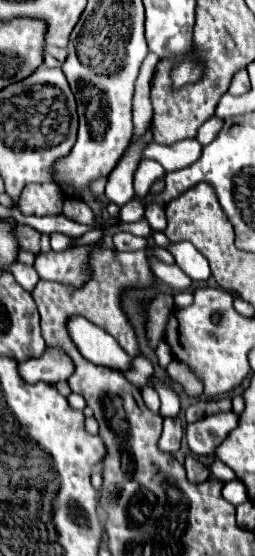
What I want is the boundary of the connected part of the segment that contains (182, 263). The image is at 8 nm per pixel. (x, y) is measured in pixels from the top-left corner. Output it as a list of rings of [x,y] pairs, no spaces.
[[[152,232],[154,240],[158,246],[170,250],[170,254],[174,256],[174,262],[186,272],[192,276],[192,280],[198,280],[198,282],[206,282],[212,272],[210,272],[210,266],[208,266],[208,260],[190,244],[190,242],[170,242],[166,238],[166,234],[162,232]]]

